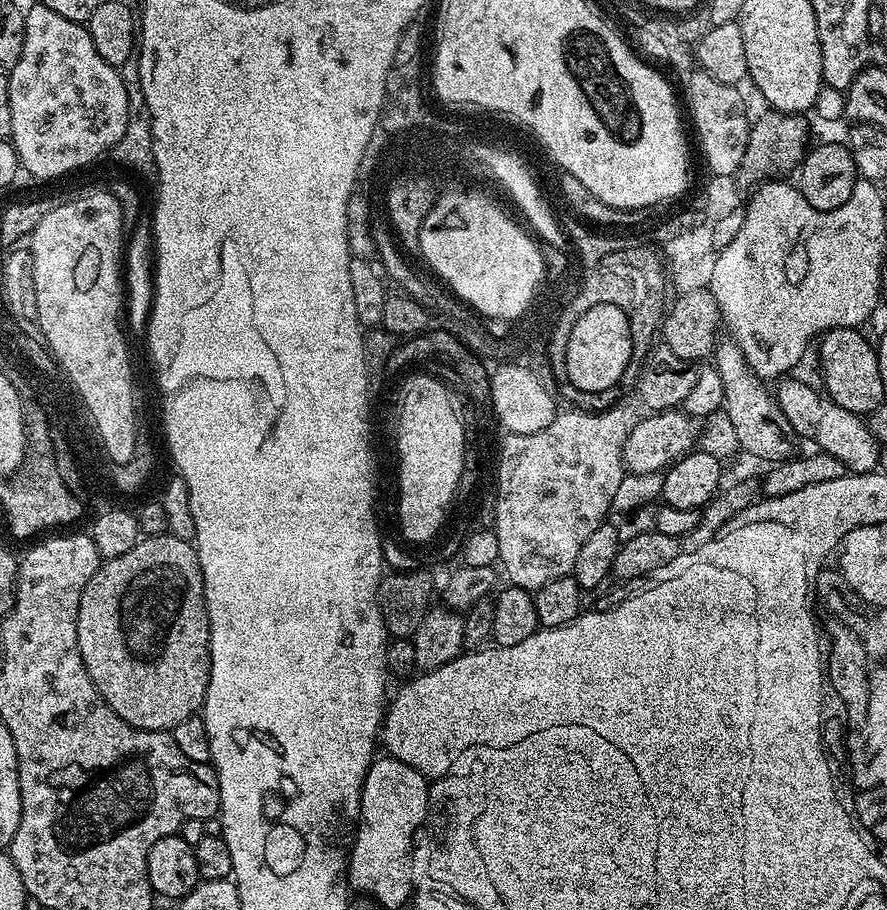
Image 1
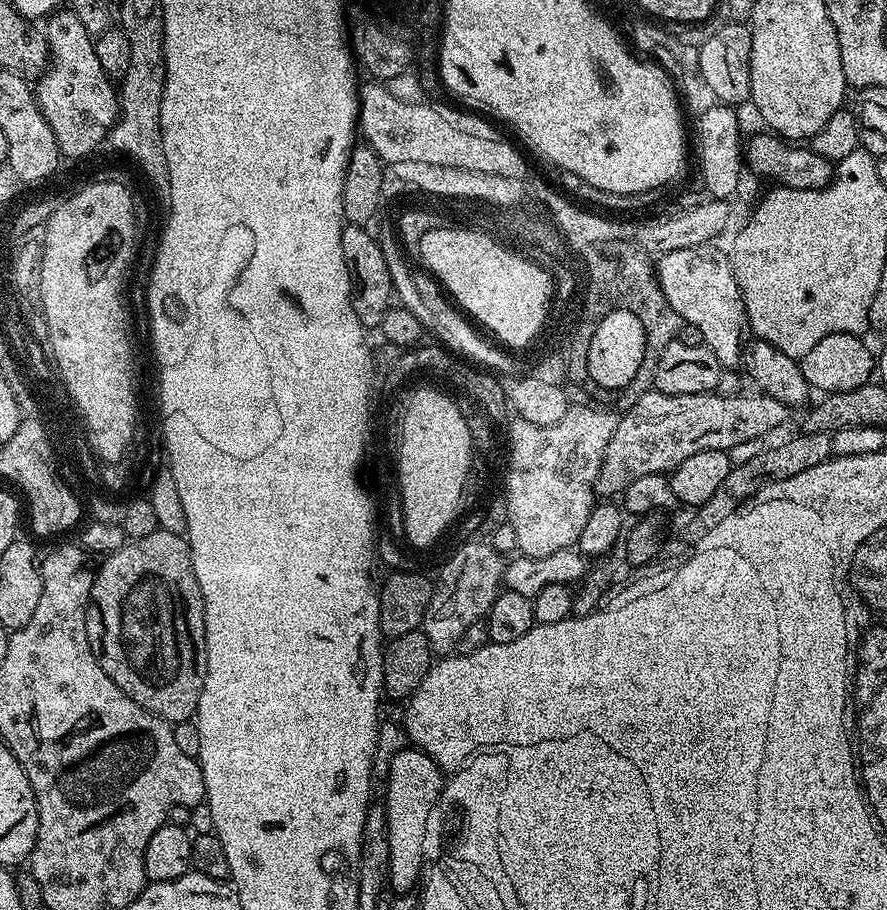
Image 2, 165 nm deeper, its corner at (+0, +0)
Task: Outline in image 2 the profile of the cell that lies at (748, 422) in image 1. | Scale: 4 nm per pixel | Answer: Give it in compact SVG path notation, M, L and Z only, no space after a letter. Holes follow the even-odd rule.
M711 243L697 248L676 249L659 257L655 265L655 275L660 283L662 294L685 325L692 325L702 332L703 345L718 358L721 369L736 370L741 367L742 353L746 343L744 332L748 328L748 315L738 282L732 273L732 261L727 251L719 252Z

